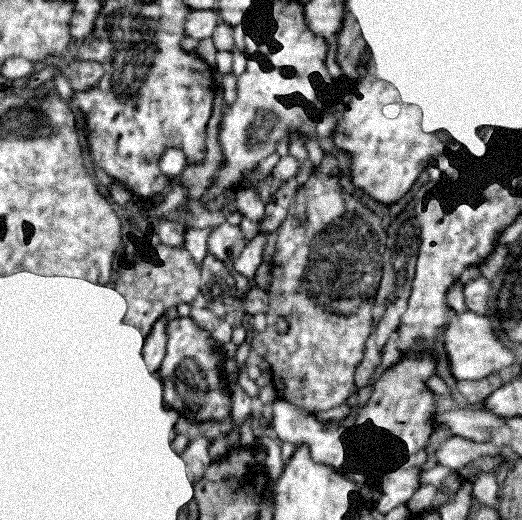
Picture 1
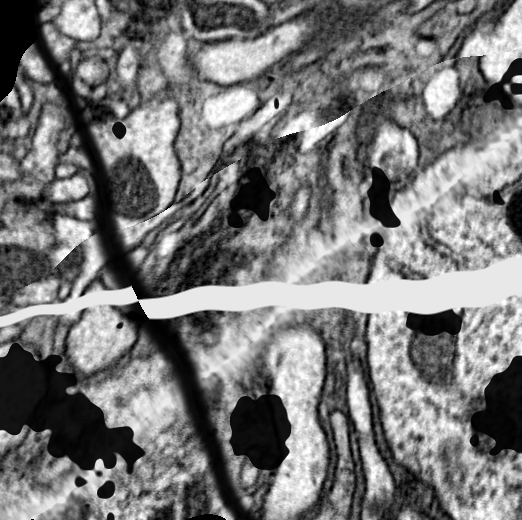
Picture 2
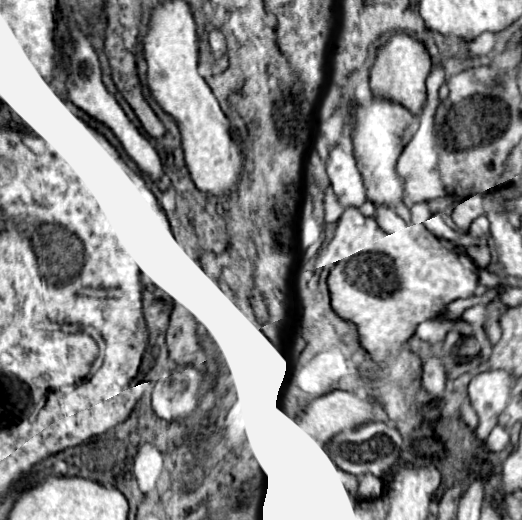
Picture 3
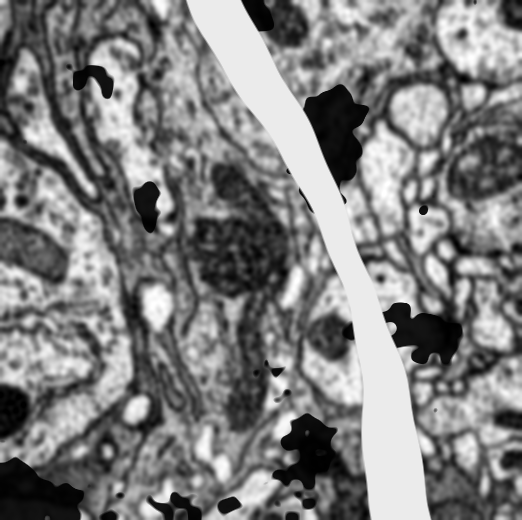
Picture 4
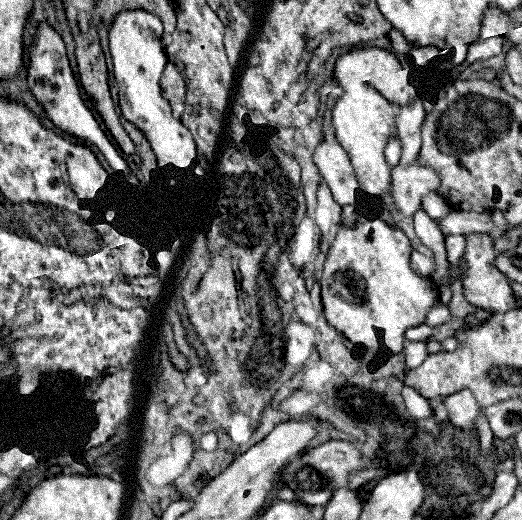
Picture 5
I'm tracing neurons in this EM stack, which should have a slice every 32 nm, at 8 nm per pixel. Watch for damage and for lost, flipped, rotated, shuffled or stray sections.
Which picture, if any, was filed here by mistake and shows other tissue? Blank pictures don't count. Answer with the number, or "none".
1

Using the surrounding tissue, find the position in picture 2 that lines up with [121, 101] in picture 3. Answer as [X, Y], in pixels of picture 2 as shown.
[357, 462]

